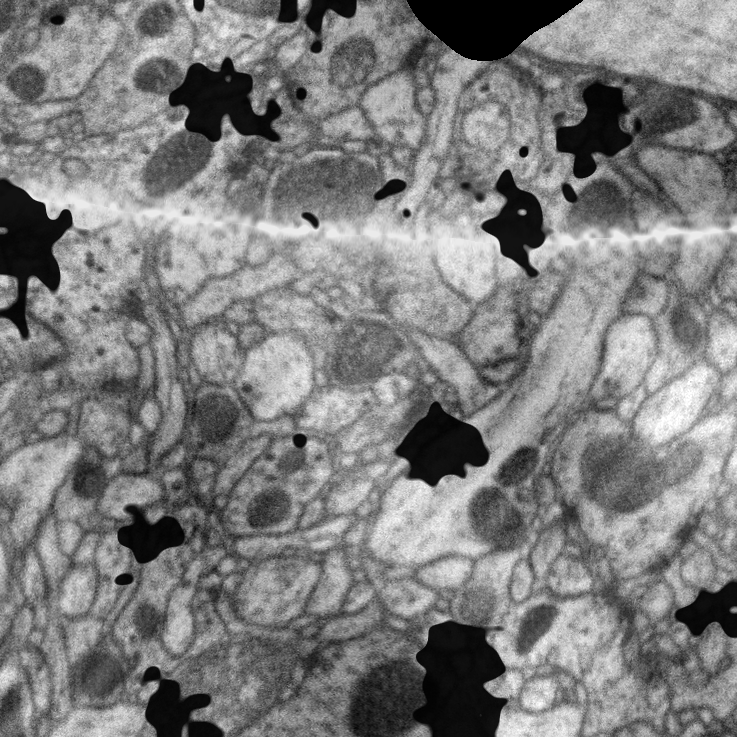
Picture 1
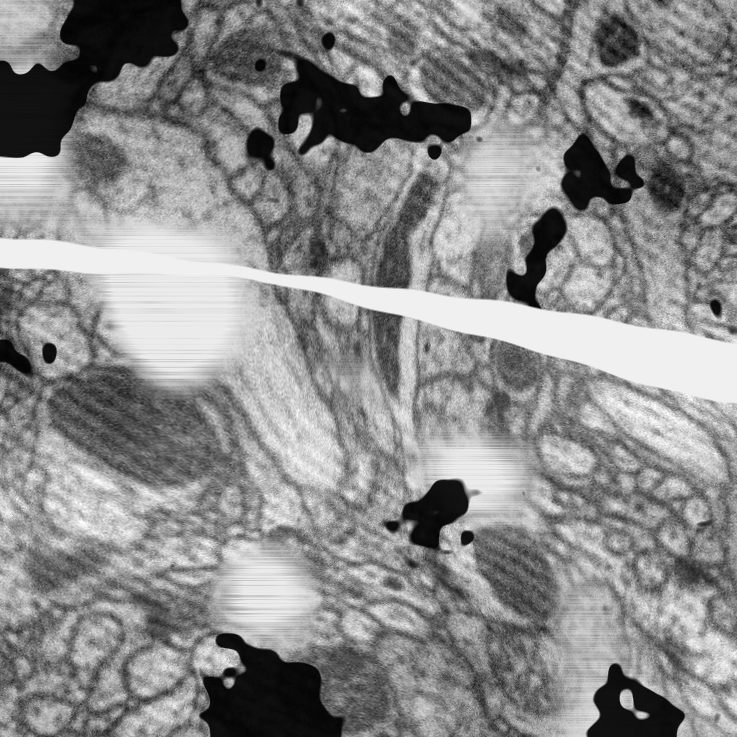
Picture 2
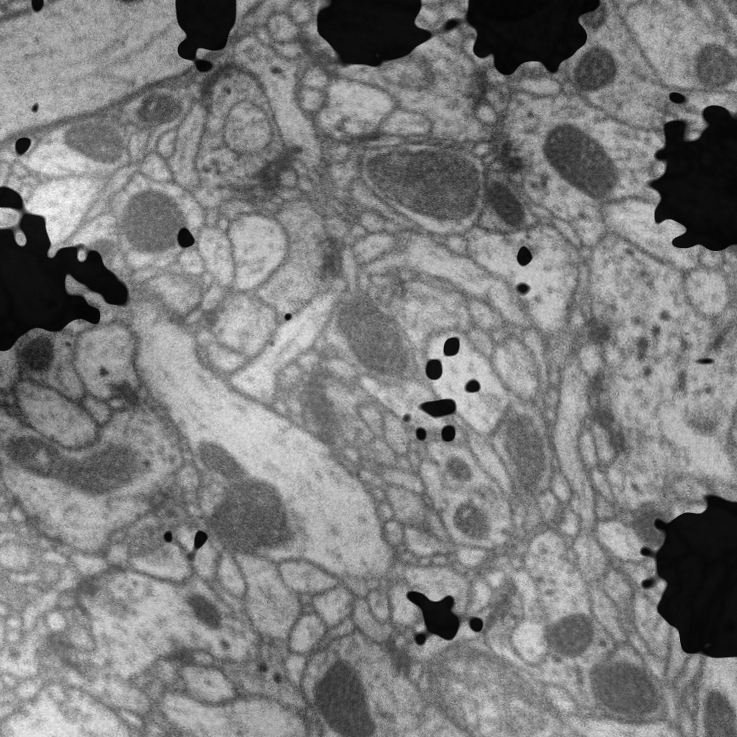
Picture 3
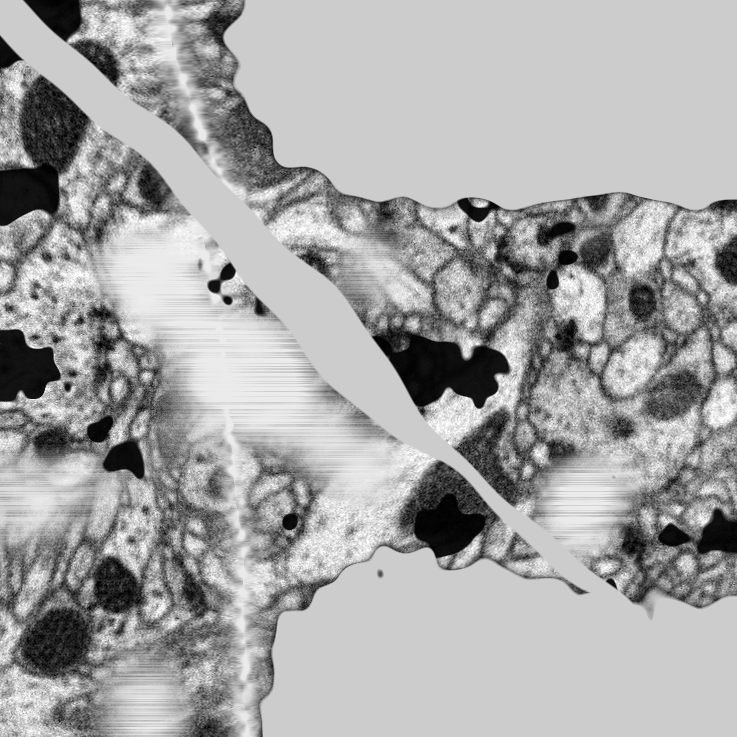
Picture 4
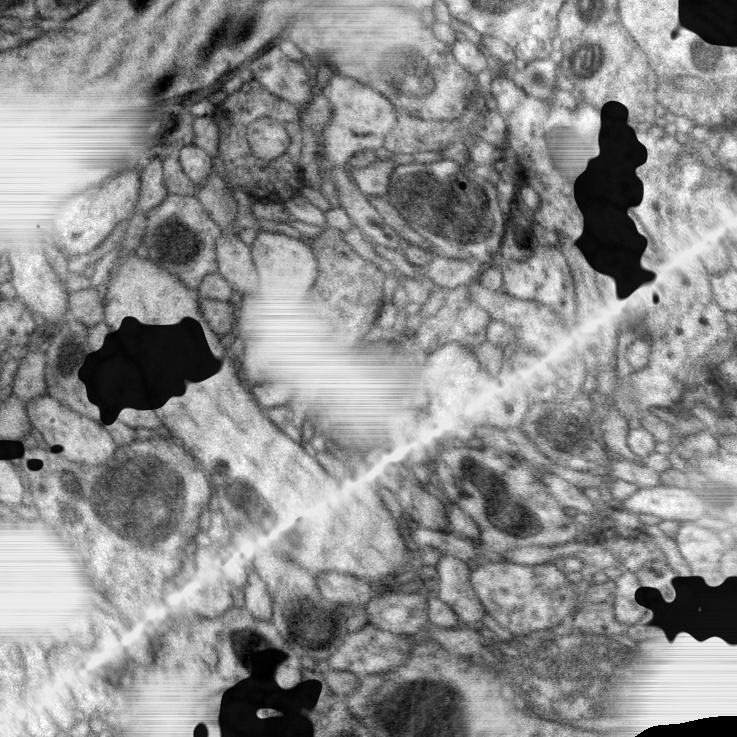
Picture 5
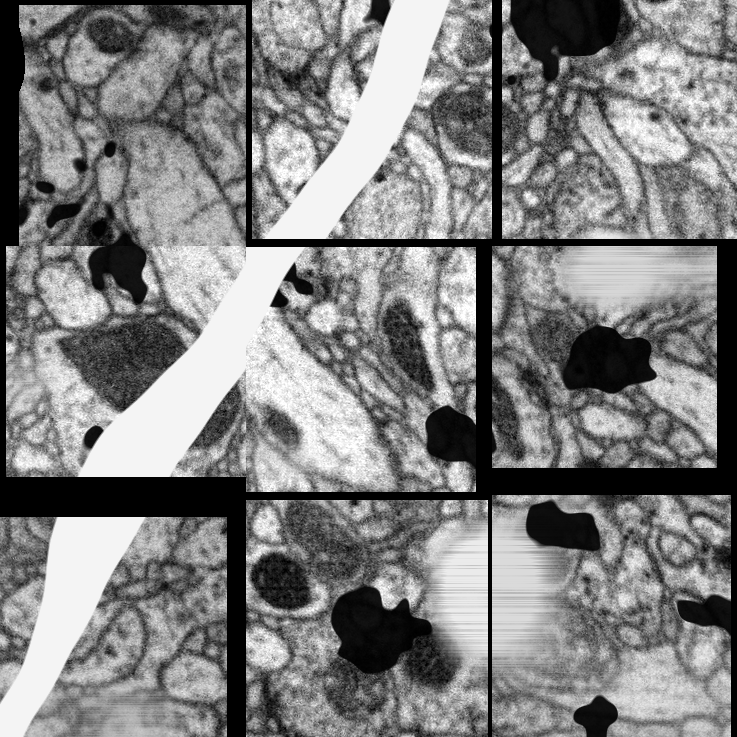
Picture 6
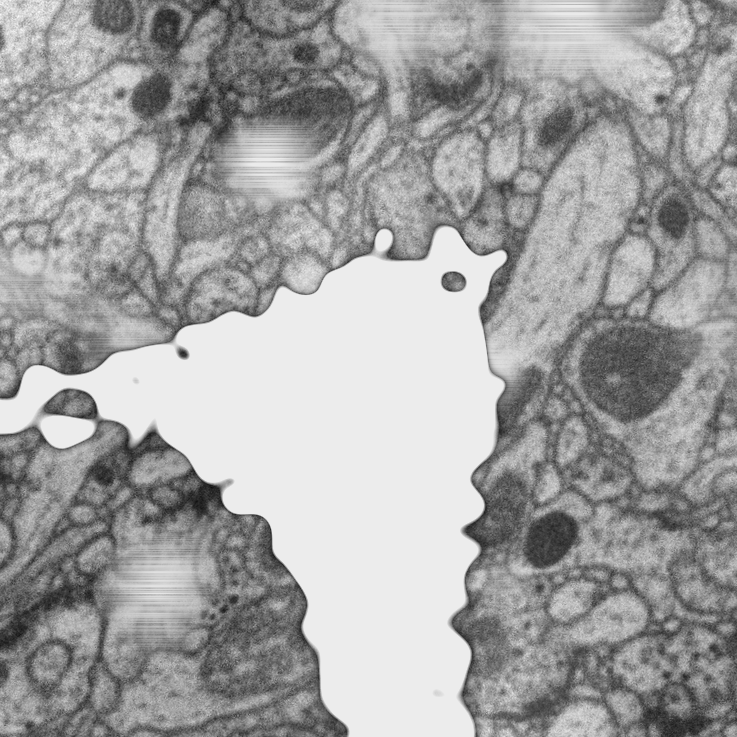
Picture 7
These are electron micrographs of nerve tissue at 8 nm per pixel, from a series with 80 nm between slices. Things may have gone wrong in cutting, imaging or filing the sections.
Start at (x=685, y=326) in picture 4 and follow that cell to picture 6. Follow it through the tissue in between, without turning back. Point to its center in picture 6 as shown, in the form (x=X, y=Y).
(x=57, y=246)

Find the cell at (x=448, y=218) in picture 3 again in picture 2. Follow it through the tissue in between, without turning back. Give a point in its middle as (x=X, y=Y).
(x=448, y=90)

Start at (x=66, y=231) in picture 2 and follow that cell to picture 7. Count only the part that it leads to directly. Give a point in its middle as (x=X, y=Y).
(x=671, y=230)

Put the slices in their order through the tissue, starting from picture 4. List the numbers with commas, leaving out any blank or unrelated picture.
4, 3, 1, 5, 7, 6, 2

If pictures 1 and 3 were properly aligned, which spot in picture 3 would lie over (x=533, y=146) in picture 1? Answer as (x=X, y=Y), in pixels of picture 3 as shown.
(x=204, y=149)

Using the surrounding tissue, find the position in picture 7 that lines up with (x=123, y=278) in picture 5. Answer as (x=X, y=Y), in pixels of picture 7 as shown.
(x=612, y=156)

